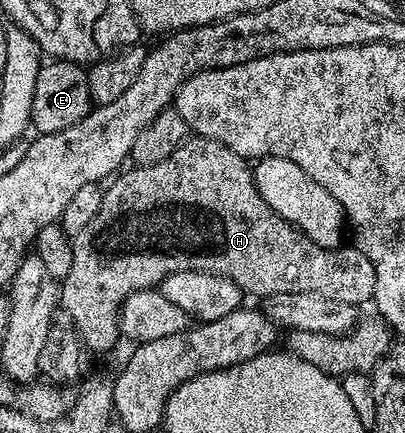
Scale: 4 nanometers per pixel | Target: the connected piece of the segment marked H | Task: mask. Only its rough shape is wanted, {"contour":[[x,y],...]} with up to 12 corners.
{"contour":[[194,135],[119,172],[72,238],[61,312],[120,341],[136,291],[219,273],[255,299],[373,302],[376,267],[320,247]]}

